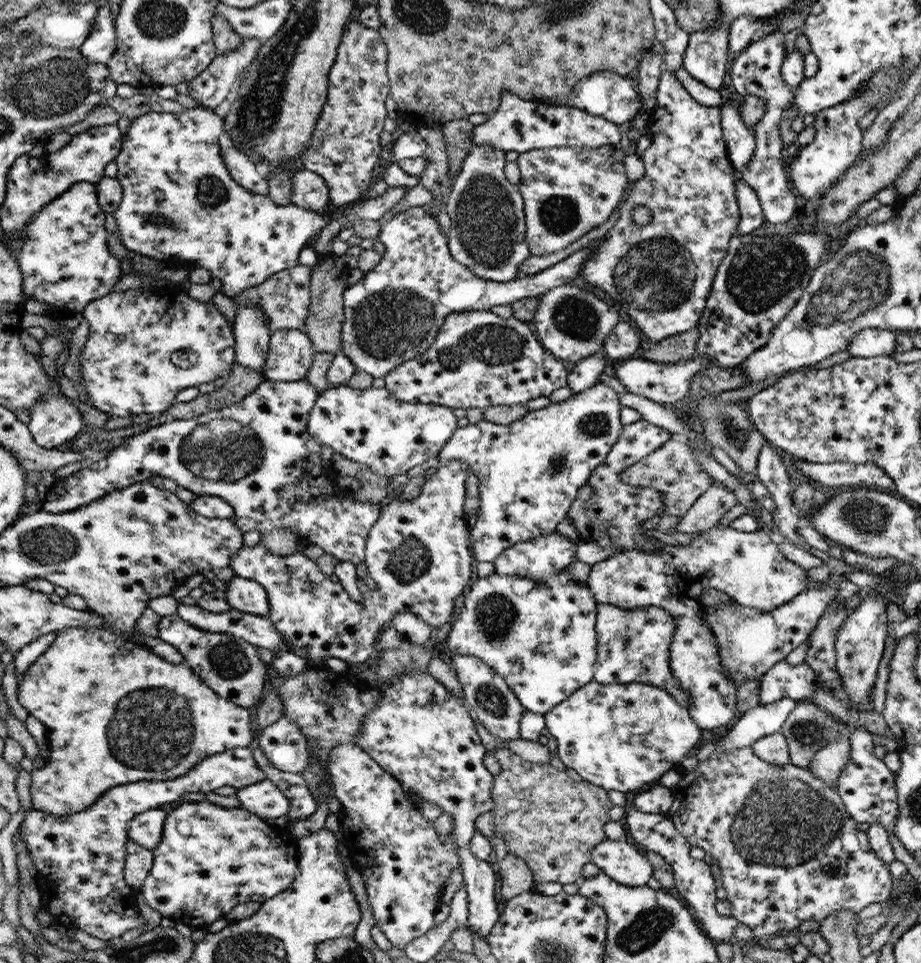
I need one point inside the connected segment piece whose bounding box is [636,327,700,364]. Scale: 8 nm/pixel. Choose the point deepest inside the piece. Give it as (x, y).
(682, 346)

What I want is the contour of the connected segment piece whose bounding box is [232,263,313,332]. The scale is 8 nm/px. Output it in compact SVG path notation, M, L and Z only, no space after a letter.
M298 263L285 271L276 272L258 286L246 288L235 298L238 308L241 306L261 306L263 314L269 318L270 332L278 329L304 329L308 319L308 306L312 304L313 266Z

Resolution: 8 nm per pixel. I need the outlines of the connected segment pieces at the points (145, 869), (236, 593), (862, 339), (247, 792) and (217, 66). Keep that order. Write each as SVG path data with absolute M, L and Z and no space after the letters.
M134 840L126 842L125 880L137 894L153 865L153 851L142 848Z
M234 576L226 581L226 599L233 609L268 617L272 608L268 590L258 581Z
M866 328L860 330L852 340L847 342L851 356L872 358L874 356L894 355L896 352L896 335L894 331Z
M270 780L238 789L234 795L240 801L240 807L258 813L262 819L280 818L290 812L290 800Z
M242 38L242 44L232 48L232 52L217 54L206 70L187 82L190 98L211 111L220 106L230 94L234 80L244 72L244 68L250 66L262 43L258 38Z

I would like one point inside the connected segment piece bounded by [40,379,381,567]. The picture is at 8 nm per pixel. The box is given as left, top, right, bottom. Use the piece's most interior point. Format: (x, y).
(257, 454)

